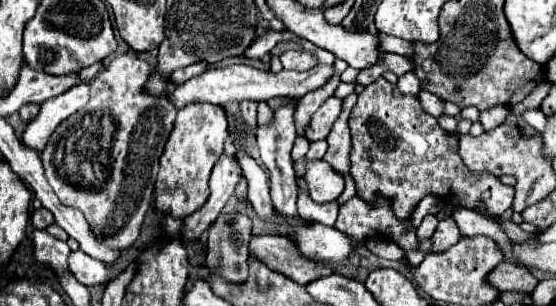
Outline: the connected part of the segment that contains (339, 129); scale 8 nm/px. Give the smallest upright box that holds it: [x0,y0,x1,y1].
[324,93,358,175]

